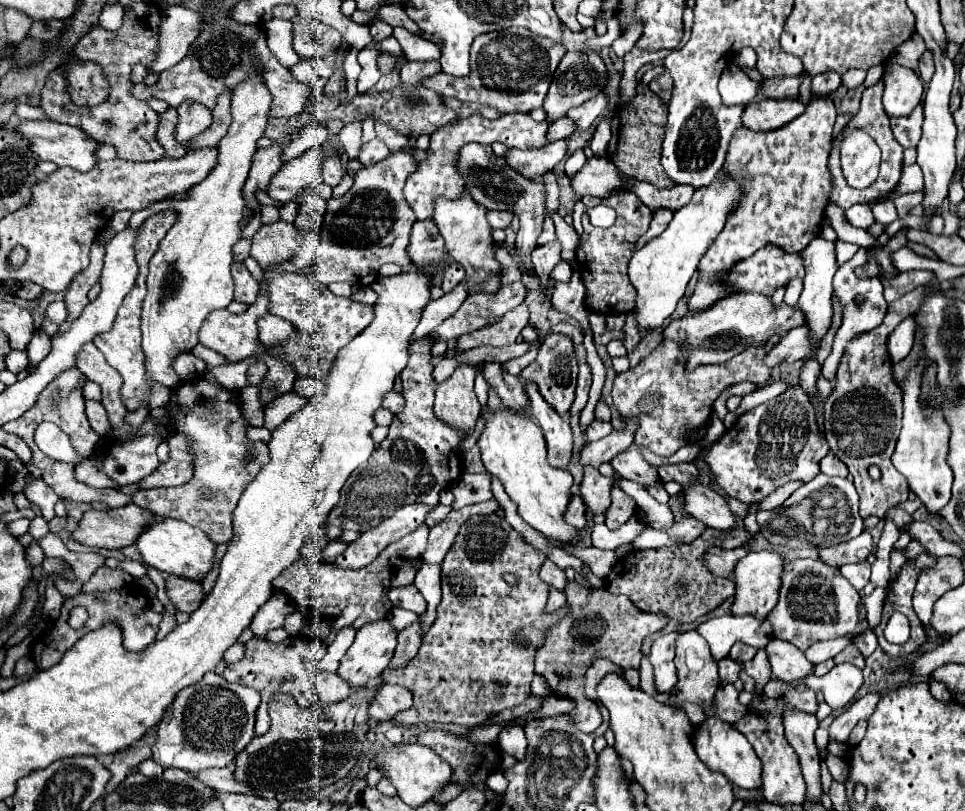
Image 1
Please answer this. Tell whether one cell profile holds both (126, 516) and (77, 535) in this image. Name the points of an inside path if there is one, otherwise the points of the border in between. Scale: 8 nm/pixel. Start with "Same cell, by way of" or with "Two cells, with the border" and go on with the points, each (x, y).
Same cell, by way of (103, 532)

